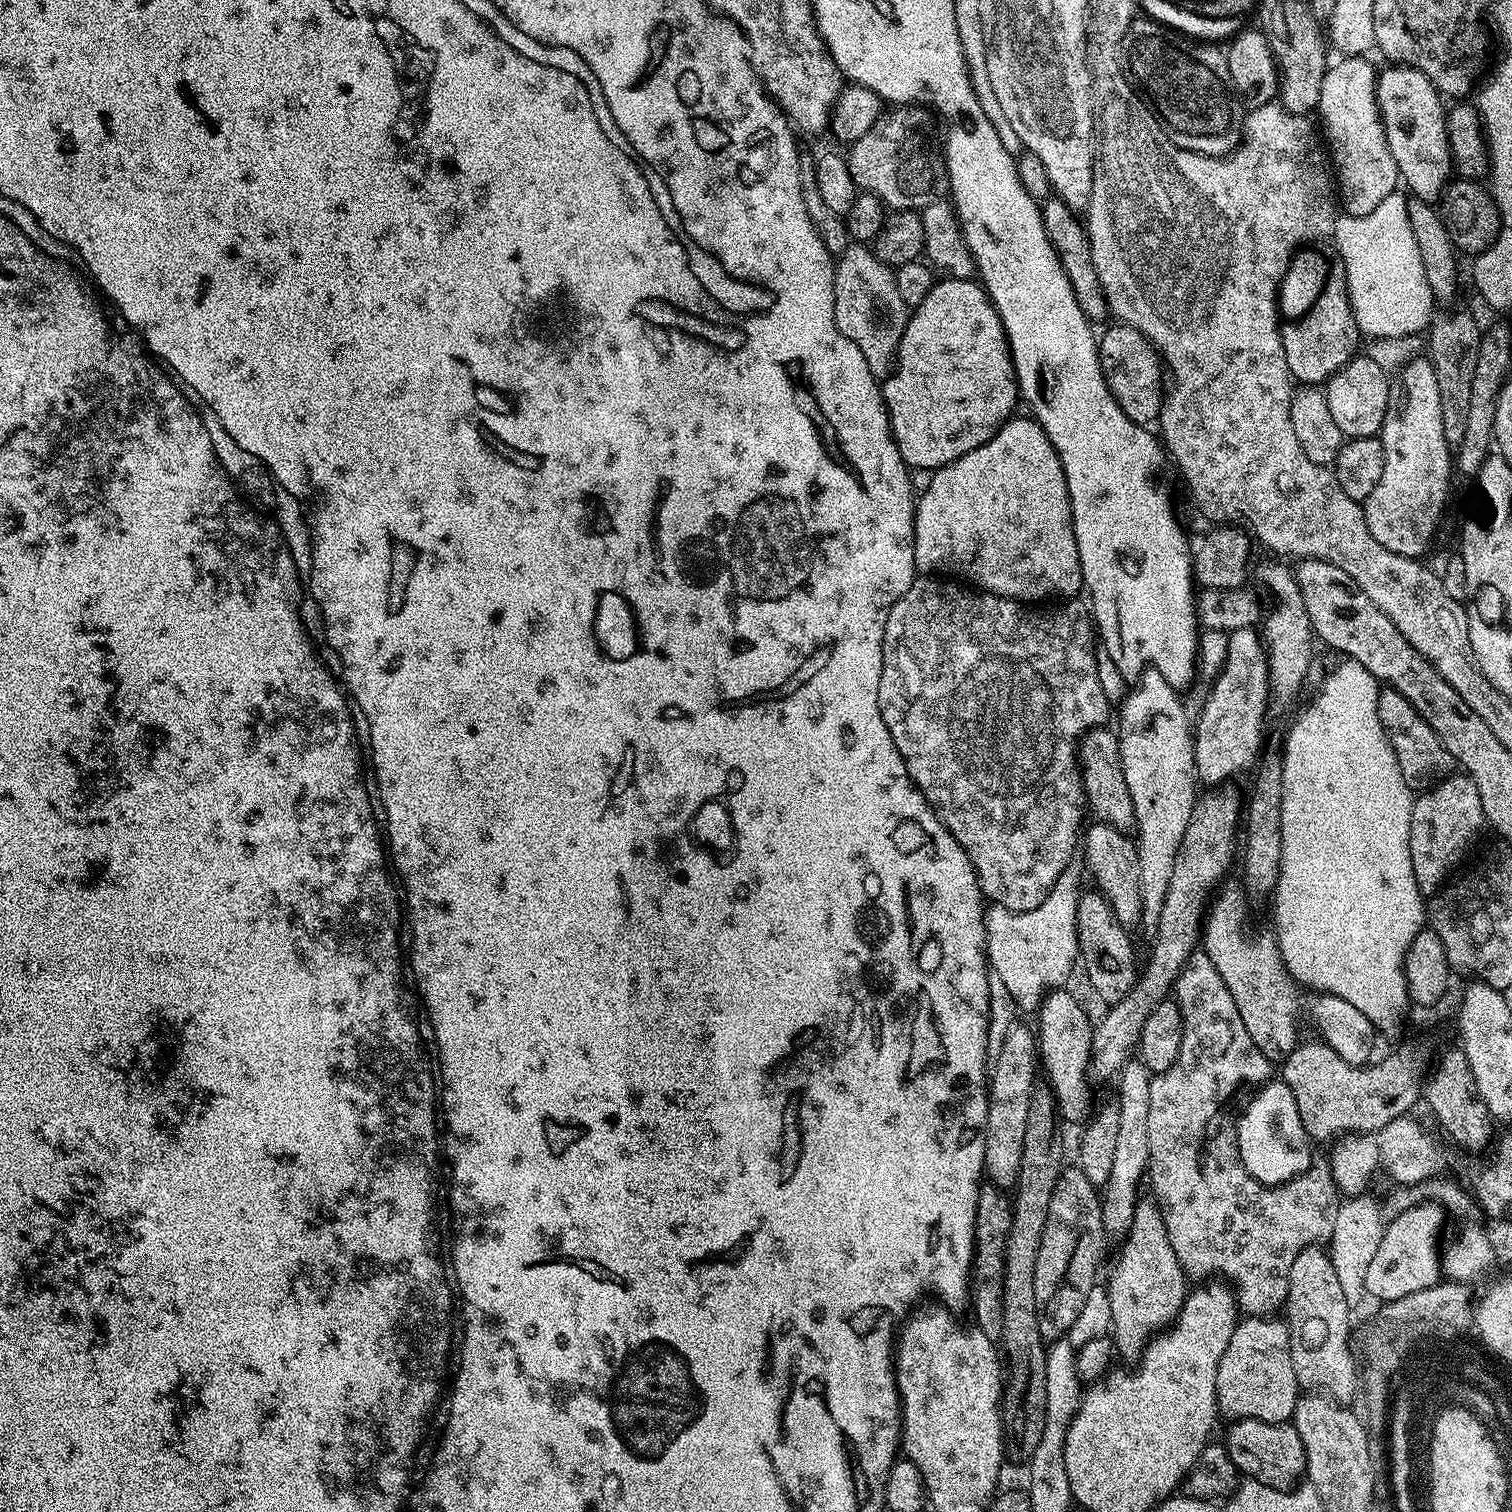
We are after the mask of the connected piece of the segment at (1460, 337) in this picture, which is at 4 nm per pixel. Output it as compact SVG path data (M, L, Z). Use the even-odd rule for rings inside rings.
M1437 311L1432 317L1432 323L1426 329L1426 352L1434 366L1434 374L1438 374L1438 394L1442 398L1442 430L1450 446L1460 444L1462 434L1466 434L1466 421L1470 411L1470 389L1474 379L1474 366L1478 366L1481 335L1481 325L1476 325L1475 318L1468 312Z

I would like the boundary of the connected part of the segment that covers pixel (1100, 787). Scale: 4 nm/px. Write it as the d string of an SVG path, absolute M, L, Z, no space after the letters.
M1108 726L1098 728L1089 728L1080 738L1078 745L1078 759L1080 762L1080 777L1084 783L1084 798L1087 807L1092 808L1092 812L1096 815L1095 819L1102 824L1113 824L1121 830L1128 830L1133 827L1134 806L1130 802L1130 790L1126 790L1126 778L1122 774L1122 766L1120 765L1120 742L1115 731L1112 732Z

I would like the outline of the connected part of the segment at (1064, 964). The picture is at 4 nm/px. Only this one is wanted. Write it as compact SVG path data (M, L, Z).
M1077 852L1058 876L1058 882L1051 887L1050 894L1034 910L1016 912L993 903L985 909L985 955L989 967L1001 976L1017 1009L1023 1013L1035 1013L1051 989L1069 983L1067 980L1079 957L1077 906L1085 874L1083 855Z

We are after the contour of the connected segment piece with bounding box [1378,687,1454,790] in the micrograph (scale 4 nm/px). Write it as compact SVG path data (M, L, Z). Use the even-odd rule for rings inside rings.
M1385 687L1380 693L1378 714L1388 735L1390 746L1398 758L1402 778L1406 778L1409 788L1427 790L1433 784L1439 784L1445 776L1453 775L1454 761L1450 750L1442 746L1438 734L1430 730L1428 723L1417 714L1412 703L1402 693L1395 688Z

